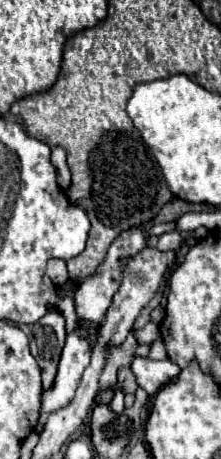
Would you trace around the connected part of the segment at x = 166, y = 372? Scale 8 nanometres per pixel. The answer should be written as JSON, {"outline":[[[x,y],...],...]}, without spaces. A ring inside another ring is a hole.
{"outline":[[[134,357],[132,361],[132,373],[138,379],[138,385],[148,393],[154,395],[162,385],[166,385],[172,377],[180,373],[180,367],[174,365],[172,361],[150,361],[144,357]]]}

